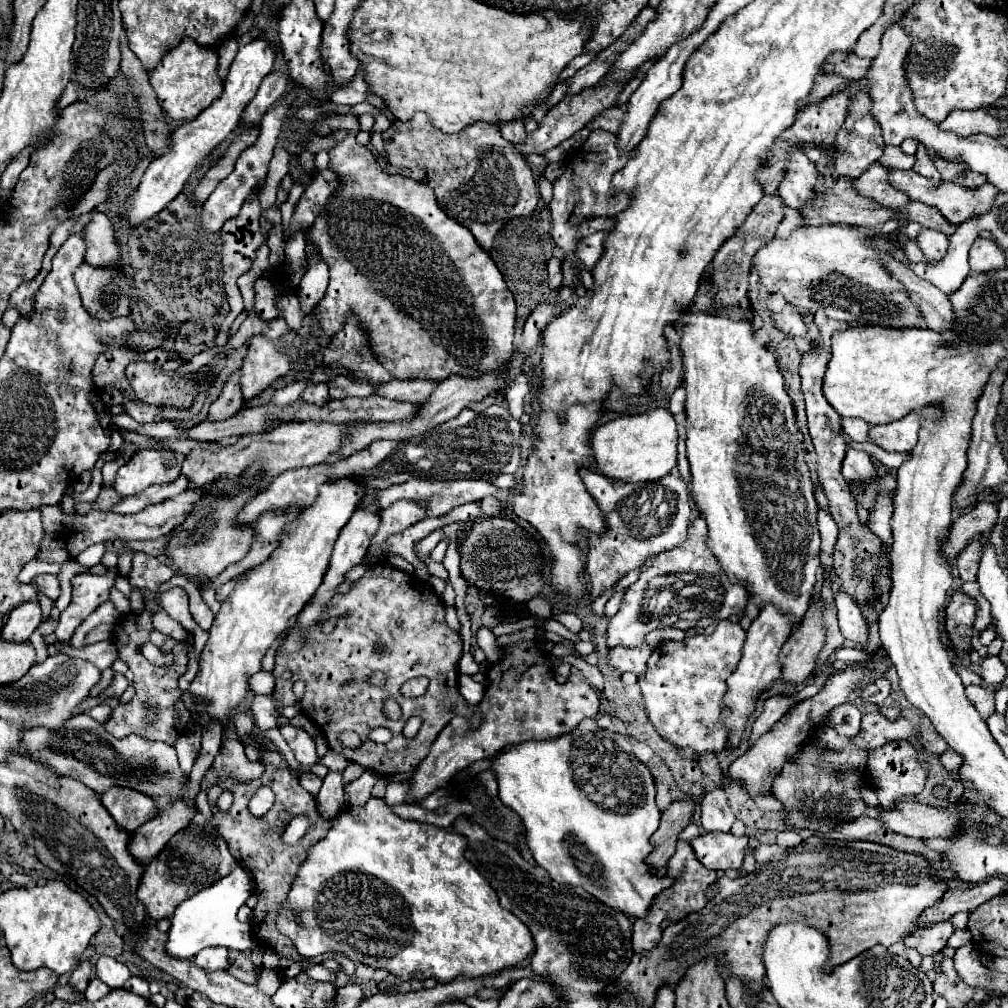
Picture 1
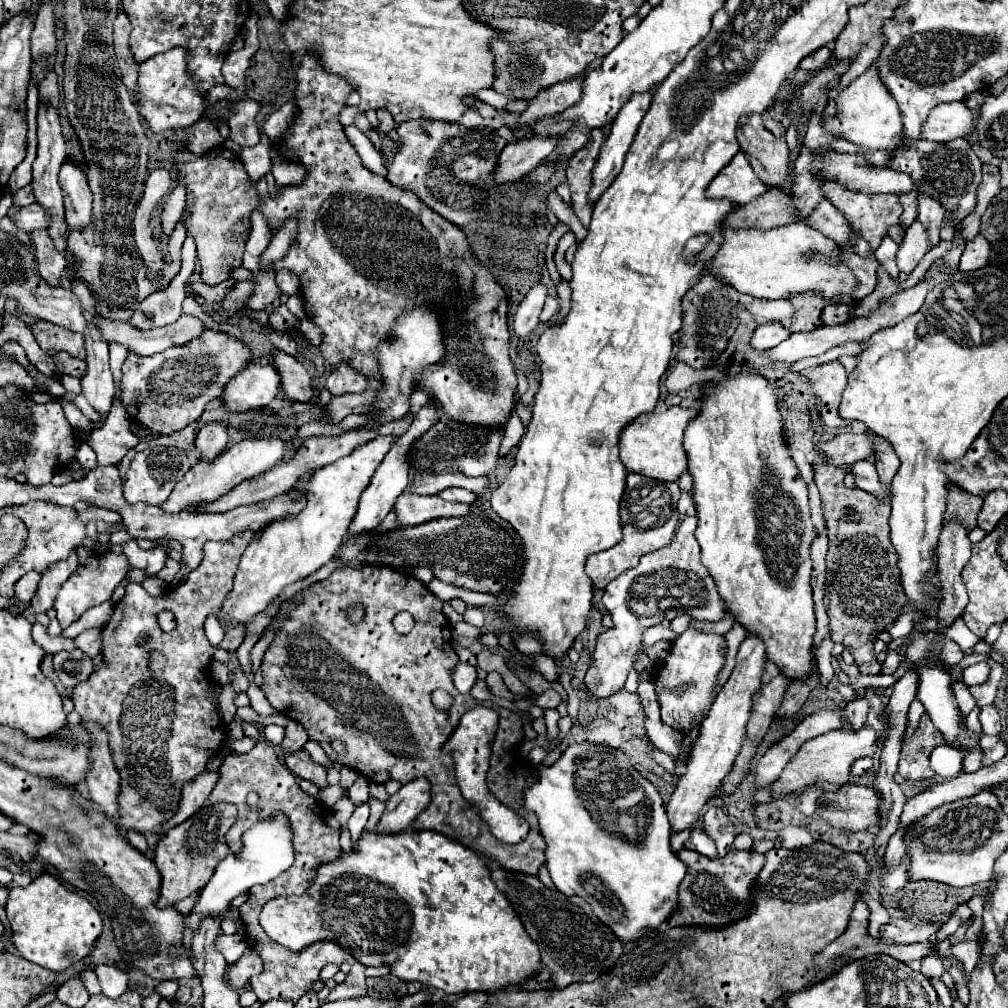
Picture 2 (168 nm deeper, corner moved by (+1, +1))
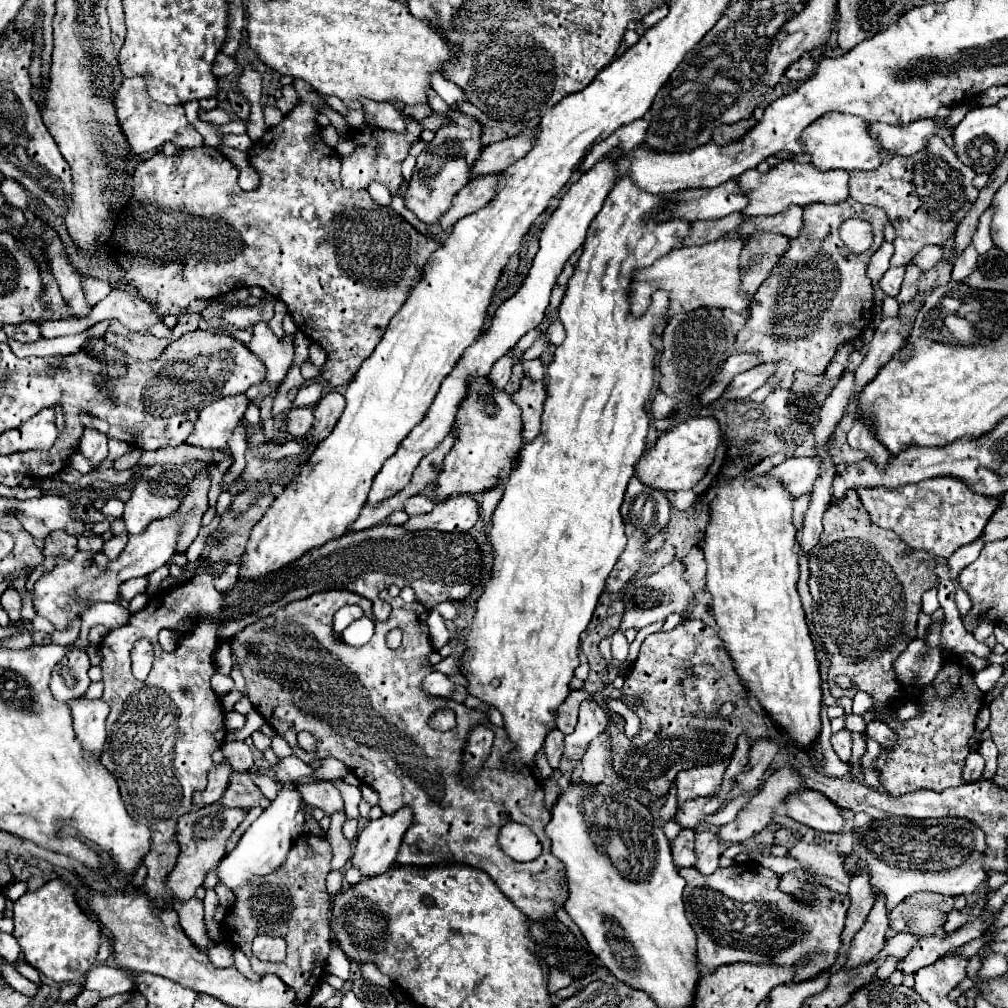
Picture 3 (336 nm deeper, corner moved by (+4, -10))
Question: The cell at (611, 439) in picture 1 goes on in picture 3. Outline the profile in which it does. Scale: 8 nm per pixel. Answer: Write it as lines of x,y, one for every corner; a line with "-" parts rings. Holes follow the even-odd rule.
696,416
690,418
670,432
662,434
654,448
646,450
646,454
636,464
638,478
652,488
658,490
688,490
694,488
700,478
708,472
710,464
714,462
716,448
720,446
722,430
714,416

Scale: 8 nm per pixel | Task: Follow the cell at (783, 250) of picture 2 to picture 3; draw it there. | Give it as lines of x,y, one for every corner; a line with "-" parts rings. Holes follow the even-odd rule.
734,234
728,238
720,238
716,242
704,246
678,248
656,260
650,268
638,268
634,274
634,284
630,288
630,308
632,316
640,316
650,306
650,296
656,290
670,292
670,312
666,318
672,318
680,312
692,312
698,308
730,308
734,312
742,312
748,308
748,300
738,296
740,272
738,260
742,252
742,240

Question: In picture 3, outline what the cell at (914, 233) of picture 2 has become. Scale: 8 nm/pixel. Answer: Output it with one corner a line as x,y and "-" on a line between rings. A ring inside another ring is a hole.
890,268
890,270
882,276
880,288
882,288
882,292
884,292
886,296
898,296
900,284
902,284
902,280
904,280
904,270
906,270
906,268

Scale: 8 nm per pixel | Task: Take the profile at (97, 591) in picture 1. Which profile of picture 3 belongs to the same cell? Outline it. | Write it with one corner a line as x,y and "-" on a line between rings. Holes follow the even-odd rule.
78,550
74,558
58,556
58,566
54,566
50,572
46,572
42,578
38,578
38,582
32,588
32,602
34,602
36,614
50,620
56,630
64,630
76,614
82,614
86,610
72,596
76,584
94,580
100,572
106,570
106,564
108,564
108,558
102,552
82,552
82,550

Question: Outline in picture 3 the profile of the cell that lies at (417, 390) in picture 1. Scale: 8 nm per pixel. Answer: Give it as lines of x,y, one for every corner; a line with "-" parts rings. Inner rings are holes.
292,408
286,414
284,424
286,424
286,432
292,438
302,438
312,426
312,410
310,408

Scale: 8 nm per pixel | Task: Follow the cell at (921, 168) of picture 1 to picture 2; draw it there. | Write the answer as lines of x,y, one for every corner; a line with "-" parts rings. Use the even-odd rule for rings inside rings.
921,193
919,195
919,215
917,217
925,221
925,227
929,231
929,239
933,241
933,245
937,245
941,223
943,223
943,217
945,217
945,209
937,207
937,199
931,199
929,195

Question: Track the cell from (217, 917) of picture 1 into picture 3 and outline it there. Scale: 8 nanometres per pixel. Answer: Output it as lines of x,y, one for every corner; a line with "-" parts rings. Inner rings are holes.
296,786
280,788
278,796
264,808
264,812
244,832
236,850
230,852
220,862
218,876
220,876
222,884
226,884
228,888
236,888
236,886
244,886
254,876
266,876
266,874
278,870
284,864
290,848
294,846
294,840
298,840
298,836
302,836
304,818
306,818
306,802
302,800
298,788

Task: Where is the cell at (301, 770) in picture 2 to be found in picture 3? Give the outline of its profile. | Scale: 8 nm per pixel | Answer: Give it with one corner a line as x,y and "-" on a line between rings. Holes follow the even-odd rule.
320,782
320,784
302,784
298,786
302,798
306,804
320,808
326,816
332,816
334,812
344,812
344,802
336,786
330,782

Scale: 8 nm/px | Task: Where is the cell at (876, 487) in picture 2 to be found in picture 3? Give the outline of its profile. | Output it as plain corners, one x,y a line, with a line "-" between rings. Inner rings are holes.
952,476
930,478
900,488
862,488
858,494
874,524
896,532
912,550
924,550
938,558
950,558
956,548
980,538
992,512
1002,502
1002,496
976,494

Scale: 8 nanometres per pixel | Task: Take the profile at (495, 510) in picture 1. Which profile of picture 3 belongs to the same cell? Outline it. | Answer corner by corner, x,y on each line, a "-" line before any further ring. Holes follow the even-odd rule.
412,496
410,500
406,500
404,512
410,514
410,516
416,516
416,514
428,514
428,512
432,512
434,504
436,504
436,502
434,502
432,498
426,498
426,496

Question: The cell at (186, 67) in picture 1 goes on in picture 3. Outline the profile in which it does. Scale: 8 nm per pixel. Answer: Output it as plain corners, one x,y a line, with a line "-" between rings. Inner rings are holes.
140,76
122,80
114,96
114,108
118,116
118,126
122,128
122,134
126,136
132,154
144,154
150,150
158,150
168,140
180,148
196,148
204,144
204,138
200,136
200,132
196,132
196,128
188,122
184,114
184,106
166,106
166,104
154,102
148,96
146,82

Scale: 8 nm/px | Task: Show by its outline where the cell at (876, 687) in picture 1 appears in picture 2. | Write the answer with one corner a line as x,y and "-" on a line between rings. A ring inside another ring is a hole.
857,697
855,701
849,701
849,703
845,705
843,715
845,715
845,719
849,721
849,725
851,725
853,729
859,729
859,727
863,727
863,723
865,723
865,719
867,719
867,711
869,711
869,701
867,701
867,697

